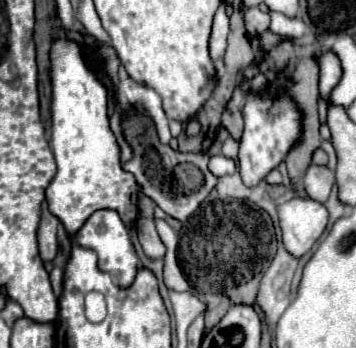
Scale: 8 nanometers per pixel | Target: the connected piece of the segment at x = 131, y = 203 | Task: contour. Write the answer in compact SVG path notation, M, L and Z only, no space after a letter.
M57 40L51 48L51 84L53 84L53 100L51 100L51 150L57 160L57 174L45 190L47 204L53 216L61 220L69 238L75 238L77 230L85 224L85 218L93 214L93 210L117 210L127 228L133 230L139 218L139 186L133 174L125 172L119 162L119 146L109 128L107 102L109 94L103 82L97 78L93 68L81 54L81 48L69 40Z

